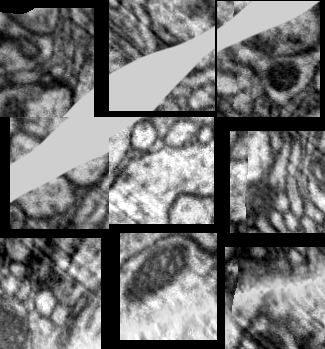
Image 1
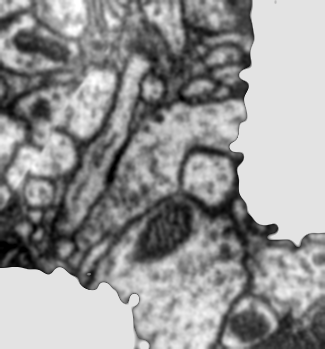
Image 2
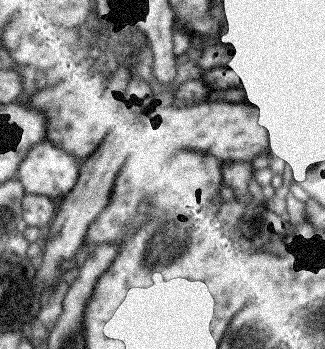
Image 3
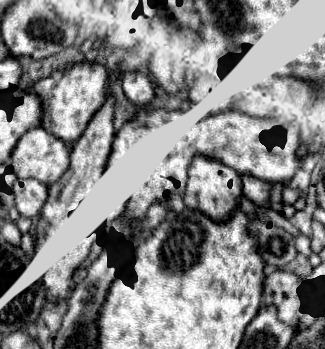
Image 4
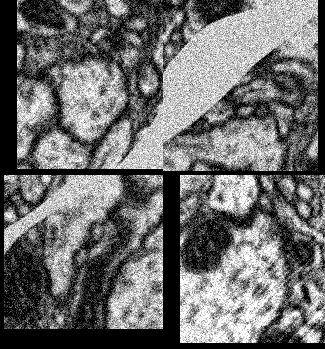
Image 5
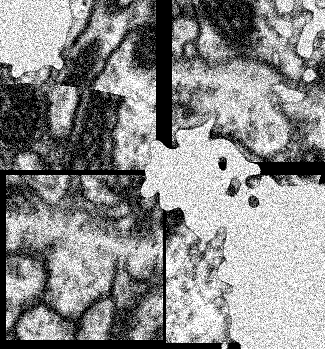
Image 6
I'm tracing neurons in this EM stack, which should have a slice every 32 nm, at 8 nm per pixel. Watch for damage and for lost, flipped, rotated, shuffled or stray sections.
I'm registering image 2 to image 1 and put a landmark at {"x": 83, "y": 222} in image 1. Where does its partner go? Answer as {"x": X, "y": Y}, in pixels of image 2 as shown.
{"x": 85, "y": 181}

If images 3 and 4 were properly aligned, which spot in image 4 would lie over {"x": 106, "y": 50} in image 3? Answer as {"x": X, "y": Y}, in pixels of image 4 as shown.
{"x": 104, "y": 42}

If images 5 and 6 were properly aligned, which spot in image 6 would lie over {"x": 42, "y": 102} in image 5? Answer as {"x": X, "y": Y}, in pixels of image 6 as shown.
{"x": 29, "y": 281}

